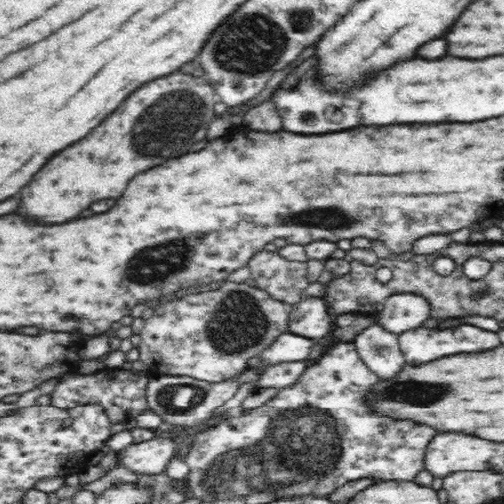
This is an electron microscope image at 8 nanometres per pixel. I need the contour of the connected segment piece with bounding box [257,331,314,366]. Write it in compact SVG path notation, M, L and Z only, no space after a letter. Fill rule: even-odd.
M288 331L278 336L274 345L268 350L264 350L257 359L262 359L266 366L279 362L306 361L313 346L314 340L296 336Z

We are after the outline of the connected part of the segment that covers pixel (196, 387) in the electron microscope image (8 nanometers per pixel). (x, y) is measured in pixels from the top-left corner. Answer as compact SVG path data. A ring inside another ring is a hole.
M251 367L240 378L234 378L230 382L220 382L218 384L196 380L191 376L150 374L150 379L146 385L146 402L149 409L157 414L162 420L170 422L171 426L182 426L182 428L192 428L202 424L204 420L212 418L218 408L222 408L238 388L246 382L258 380L264 368Z

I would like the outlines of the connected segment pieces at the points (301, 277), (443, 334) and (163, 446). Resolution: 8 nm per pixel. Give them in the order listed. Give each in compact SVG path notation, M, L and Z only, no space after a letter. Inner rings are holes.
M262 249L248 262L254 284L267 292L274 300L292 307L306 298L304 290L308 288L308 263L286 260L277 252Z
M462 324L462 326L456 326L456 328L442 328L442 330L436 330L436 328L405 330L400 333L399 344L399 347L402 348L402 354L406 356L406 362L416 368L420 364L428 364L428 362L434 362L434 360L440 360L440 358L446 358L446 356L486 352L486 350L500 346L500 340L494 332Z
M155 436L151 440L135 443L123 450L119 464L138 474L156 474L166 471L168 462L178 452L176 440Z

